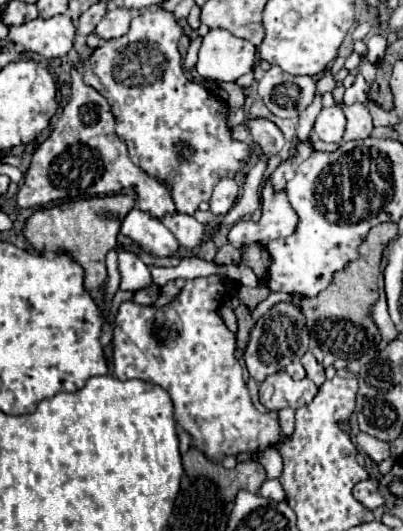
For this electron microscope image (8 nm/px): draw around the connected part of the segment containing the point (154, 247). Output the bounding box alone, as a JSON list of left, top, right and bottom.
[121,207,179,257]

